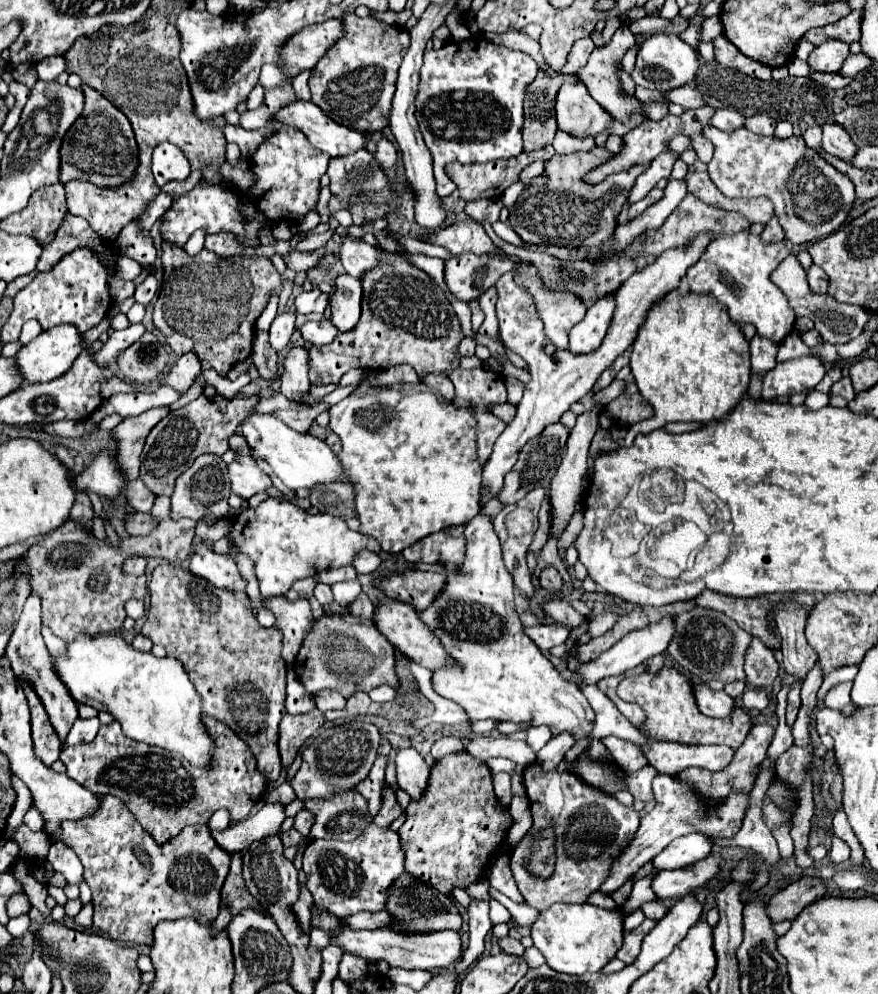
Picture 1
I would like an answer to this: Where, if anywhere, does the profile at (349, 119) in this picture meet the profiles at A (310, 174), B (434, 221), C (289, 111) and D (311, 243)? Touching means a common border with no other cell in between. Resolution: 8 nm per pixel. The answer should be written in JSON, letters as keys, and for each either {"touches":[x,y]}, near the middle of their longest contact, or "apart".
{"A":"apart","B":{"touches":[397,77]},"C":{"touches":[336,121]},"D":"apart"}

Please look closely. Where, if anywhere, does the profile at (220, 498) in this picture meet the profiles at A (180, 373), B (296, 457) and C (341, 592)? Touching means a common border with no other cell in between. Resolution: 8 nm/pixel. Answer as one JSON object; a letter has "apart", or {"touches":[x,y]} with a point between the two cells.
{"A":"apart","B":"apart","C":"apart"}

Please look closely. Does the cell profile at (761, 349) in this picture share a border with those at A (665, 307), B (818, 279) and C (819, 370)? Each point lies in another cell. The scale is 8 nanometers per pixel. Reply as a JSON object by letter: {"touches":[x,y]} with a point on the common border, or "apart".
{"A":{"touches":[750,357]},"B":"apart","C":{"touches":[770,369]}}

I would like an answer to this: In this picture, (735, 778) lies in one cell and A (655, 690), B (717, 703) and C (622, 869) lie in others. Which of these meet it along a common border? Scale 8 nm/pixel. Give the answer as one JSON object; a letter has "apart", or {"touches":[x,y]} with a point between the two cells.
{"A":{"touches":[745,736]},"B":"apart","C":{"touches":[691,785]}}

